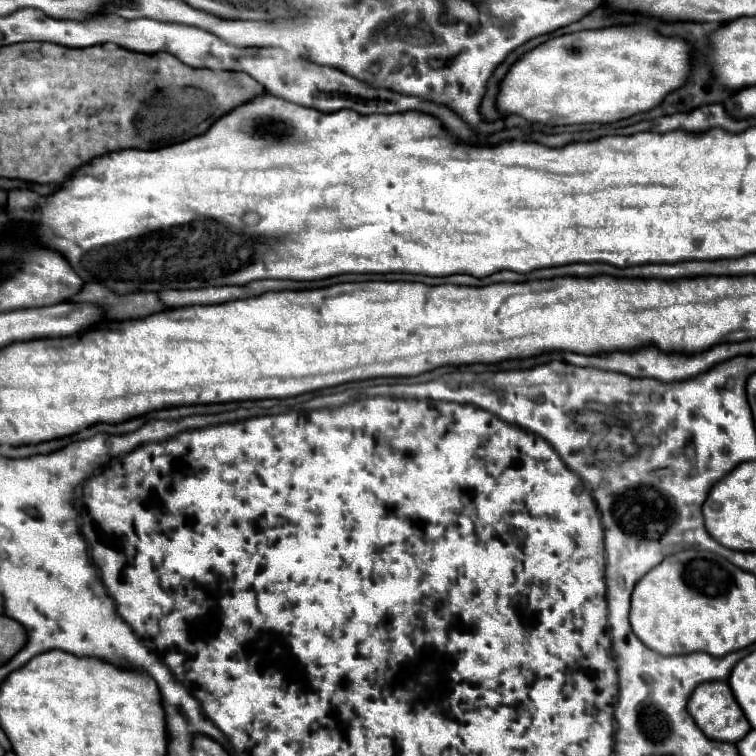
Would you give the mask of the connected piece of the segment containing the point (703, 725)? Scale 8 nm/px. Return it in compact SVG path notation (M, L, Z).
M703 682L703 684L699 684L693 692L693 696L689 698L687 710L693 716L695 724L701 728L701 732L711 740L739 742L739 738L743 738L751 730L751 724L747 722L747 718L745 718L743 710L739 708L727 682Z

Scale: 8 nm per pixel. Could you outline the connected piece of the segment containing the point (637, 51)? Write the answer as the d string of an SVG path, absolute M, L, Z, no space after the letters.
M645 24L565 34L551 38L545 44L523 54L499 82L499 94L495 104L503 116L515 114L525 118L529 124L609 124L659 106L669 92L683 86L689 76L689 56L691 46L685 40L663 38Z

